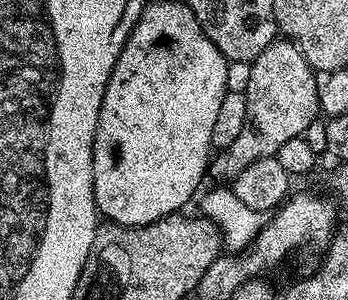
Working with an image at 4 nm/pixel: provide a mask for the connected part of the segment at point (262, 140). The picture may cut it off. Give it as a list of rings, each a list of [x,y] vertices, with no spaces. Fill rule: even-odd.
[[[286,38],[274,39],[249,65],[248,82],[243,91],[246,103],[246,115],[244,116],[243,129],[234,139],[233,143],[218,149],[212,155],[207,171],[214,183],[229,184],[239,176],[249,164],[253,164],[263,157],[277,155],[279,147],[288,140],[302,137],[309,124],[316,121],[320,113],[320,102],[318,100],[319,78],[316,71],[306,62],[306,58],[299,52],[296,45]]]

